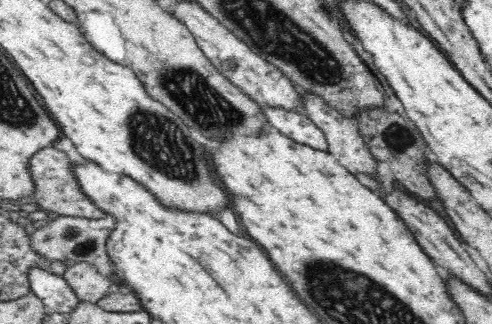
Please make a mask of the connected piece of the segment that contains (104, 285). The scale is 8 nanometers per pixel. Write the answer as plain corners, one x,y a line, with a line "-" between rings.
68,263
68,268
64,272
63,277
80,301
97,303
114,289
112,281
98,273
95,266
90,263

